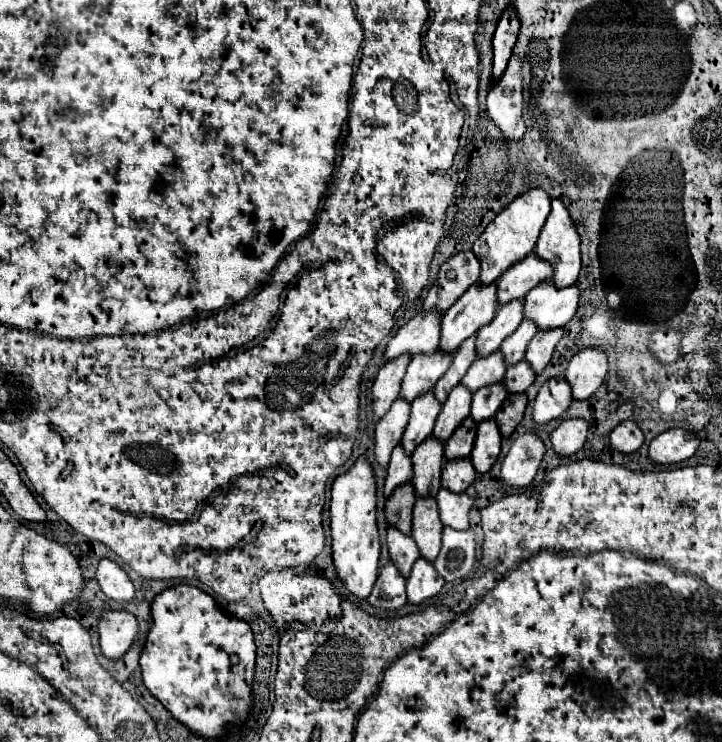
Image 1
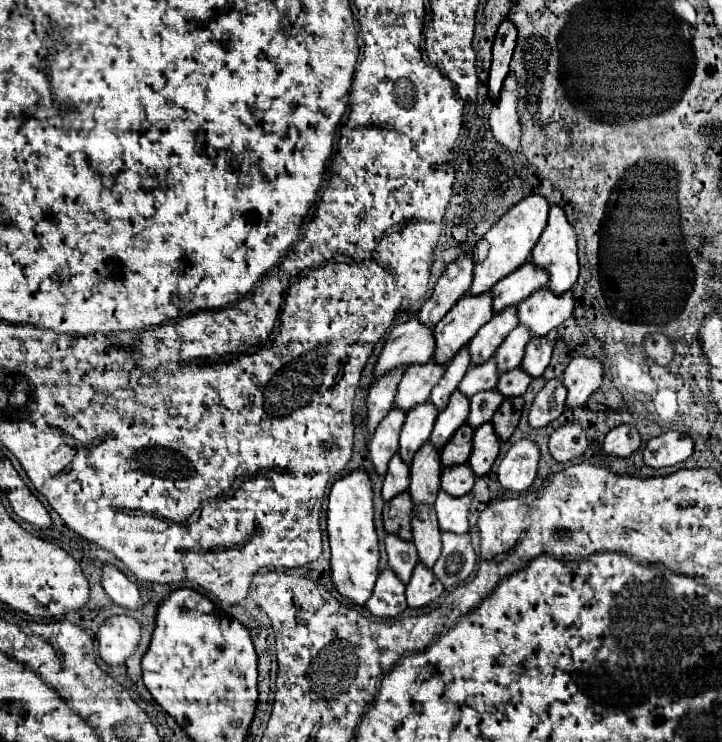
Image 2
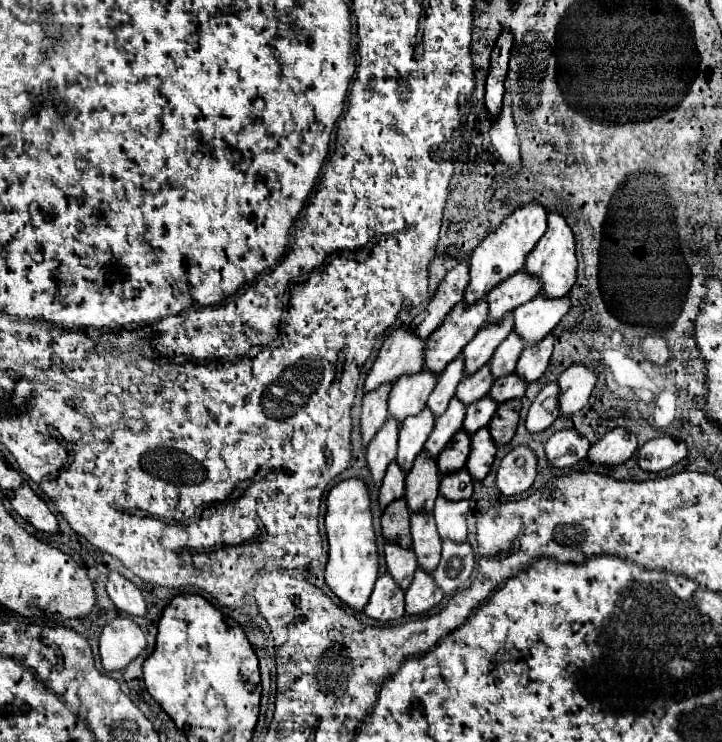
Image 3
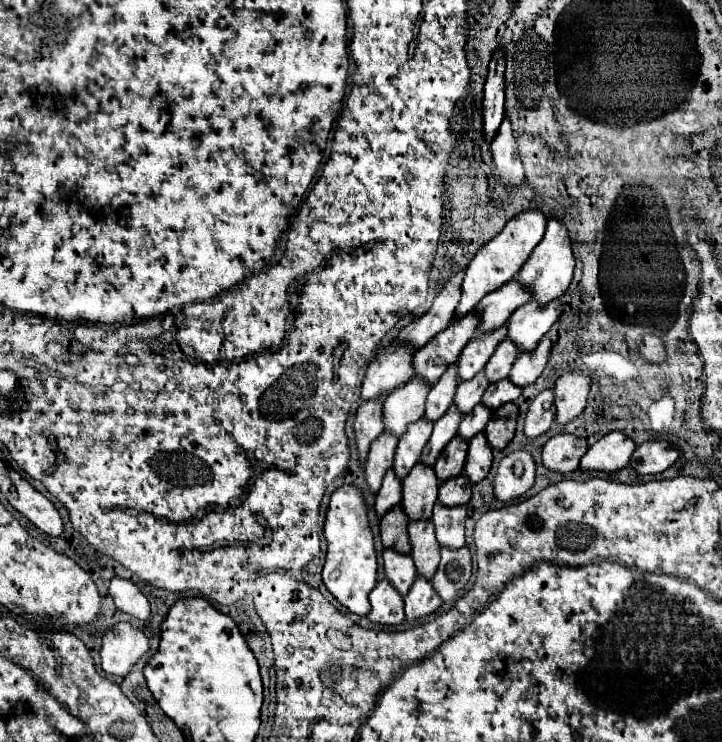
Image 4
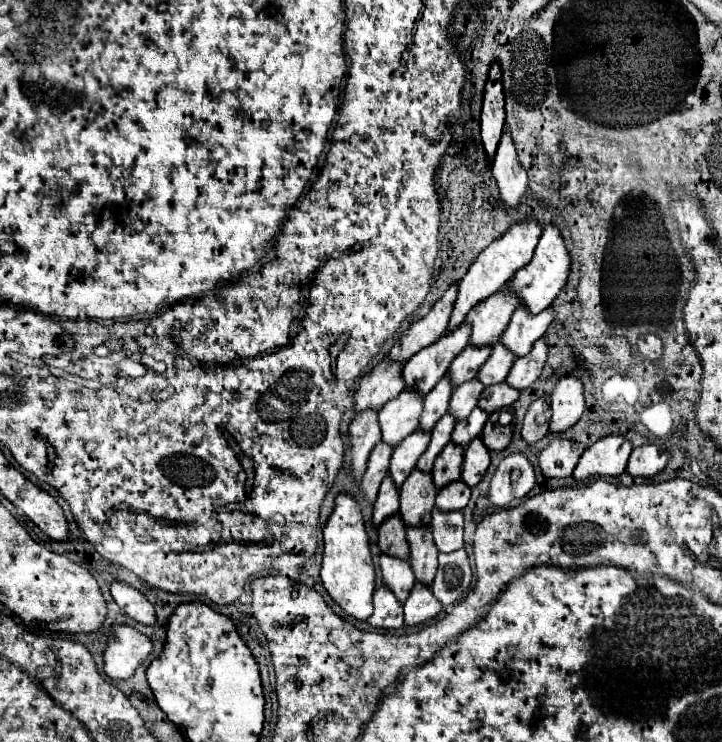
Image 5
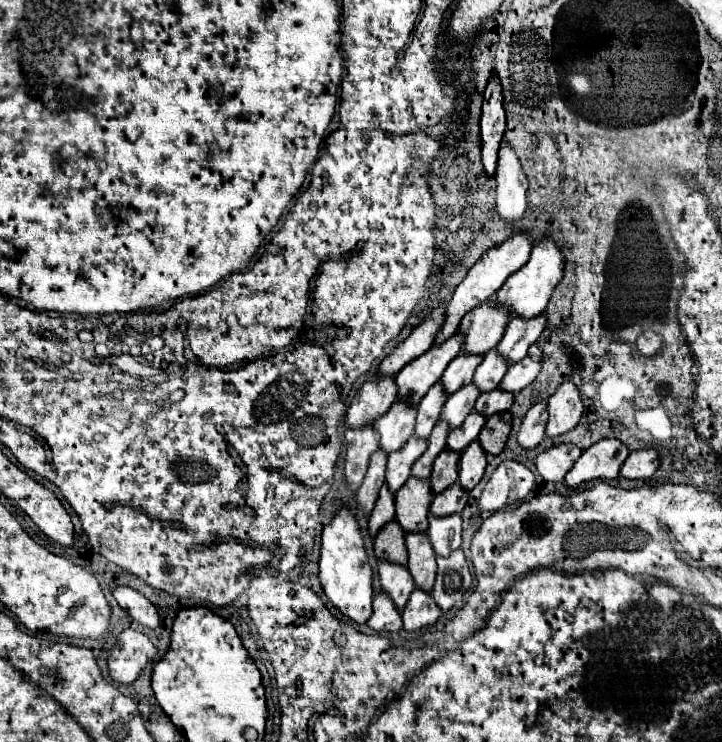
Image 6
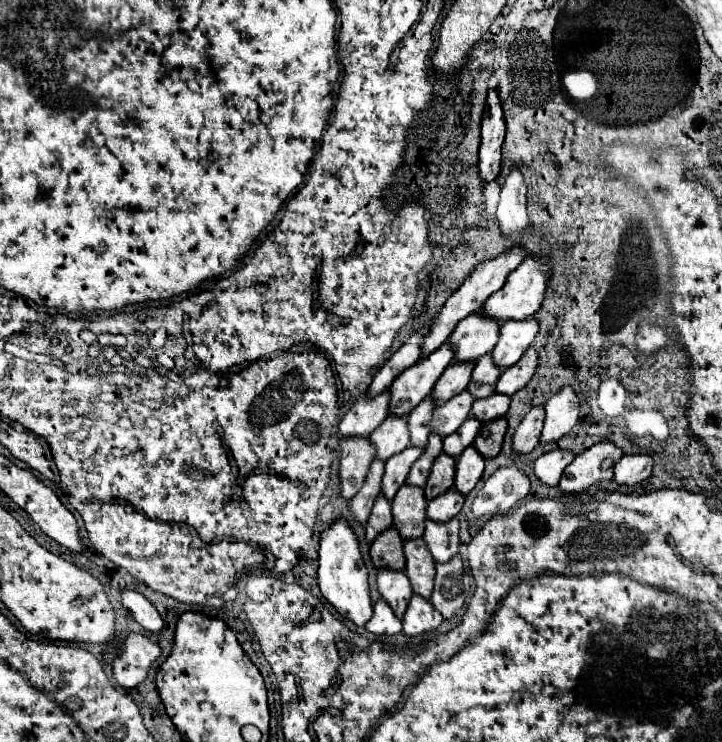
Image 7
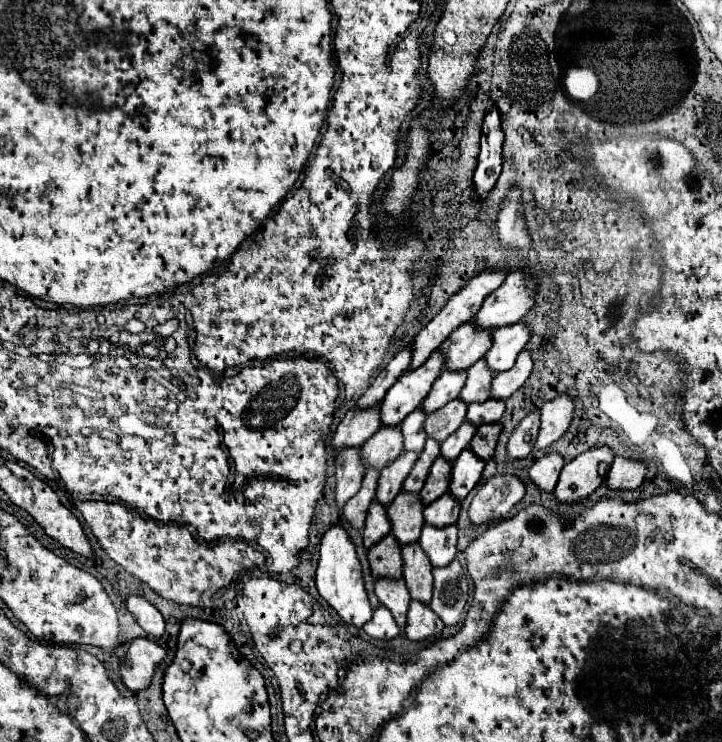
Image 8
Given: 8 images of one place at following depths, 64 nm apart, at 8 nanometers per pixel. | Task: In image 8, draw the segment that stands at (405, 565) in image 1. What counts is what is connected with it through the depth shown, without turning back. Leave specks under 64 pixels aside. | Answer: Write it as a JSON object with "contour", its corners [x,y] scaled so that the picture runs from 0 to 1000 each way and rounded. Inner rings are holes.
{"contour":[[[526,779],[521,784],[521,792],[518,792],[524,809],[529,817],[535,817],[548,841],[554,844],[557,854],[560,854],[560,846],[562,846],[562,827],[565,827],[565,817],[568,817],[568,803],[565,803],[565,795],[562,795],[562,787],[557,782],[537,782],[537,779]]]}

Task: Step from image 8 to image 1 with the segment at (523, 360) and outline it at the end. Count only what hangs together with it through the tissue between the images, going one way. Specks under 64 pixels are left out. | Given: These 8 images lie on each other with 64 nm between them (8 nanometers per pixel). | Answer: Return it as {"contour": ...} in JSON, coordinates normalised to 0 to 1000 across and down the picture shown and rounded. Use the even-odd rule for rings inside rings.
{"contour":[[[770,442],[765,447],[742,447],[740,456],[731,464],[729,472],[729,488],[734,491],[734,496],[745,504],[756,496],[756,491],[765,482],[767,466],[773,464],[773,458],[778,456],[778,442]]]}

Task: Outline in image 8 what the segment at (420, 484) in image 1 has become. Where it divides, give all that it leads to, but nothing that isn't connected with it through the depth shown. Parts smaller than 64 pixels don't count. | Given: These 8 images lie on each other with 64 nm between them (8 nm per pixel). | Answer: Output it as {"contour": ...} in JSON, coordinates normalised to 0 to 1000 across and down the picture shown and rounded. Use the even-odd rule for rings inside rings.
{"contour":[[[554,663],[548,674],[537,682],[543,720],[548,722],[554,736],[579,730],[582,714],[587,709],[584,687],[587,682],[582,679],[582,668],[568,668],[562,663]]]}

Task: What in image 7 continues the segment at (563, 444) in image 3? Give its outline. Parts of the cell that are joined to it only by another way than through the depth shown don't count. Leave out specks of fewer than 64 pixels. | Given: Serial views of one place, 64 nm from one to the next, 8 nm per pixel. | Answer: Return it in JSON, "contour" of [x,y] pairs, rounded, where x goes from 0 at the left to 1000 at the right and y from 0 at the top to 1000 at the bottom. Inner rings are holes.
{"contour":[[[765,606],[751,612],[742,623],[740,623],[740,639],[742,644],[756,652],[756,655],[773,655],[773,647],[781,636],[781,631],[789,625],[789,620],[795,617],[792,609],[784,606]]]}

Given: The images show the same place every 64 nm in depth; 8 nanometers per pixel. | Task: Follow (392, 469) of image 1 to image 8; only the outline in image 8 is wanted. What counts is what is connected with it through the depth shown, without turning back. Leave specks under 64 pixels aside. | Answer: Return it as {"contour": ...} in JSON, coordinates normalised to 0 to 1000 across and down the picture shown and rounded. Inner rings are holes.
{"contour":[[[521,674],[512,679],[510,695],[507,695],[507,712],[501,717],[504,722],[504,739],[515,739],[518,733],[524,733],[532,722],[540,720],[540,701],[535,695],[535,685],[526,685],[526,679],[521,679]]]}

